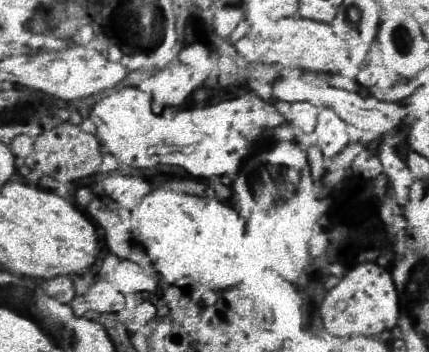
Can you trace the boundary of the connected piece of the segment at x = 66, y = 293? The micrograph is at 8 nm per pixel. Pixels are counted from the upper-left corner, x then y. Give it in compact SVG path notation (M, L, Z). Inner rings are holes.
M53 277L53 279L45 281L43 287L45 287L45 291L47 291L51 297L59 299L61 303L71 303L73 297L77 295L77 293L75 293L75 285L73 285L73 281L71 281L69 277Z

